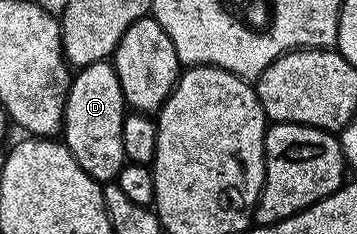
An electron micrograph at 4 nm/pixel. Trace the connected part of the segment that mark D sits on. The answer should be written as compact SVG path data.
M111 62L91 63L71 76L68 100L65 101L62 142L81 169L101 185L115 180L124 168L122 125L125 114L122 85Z

